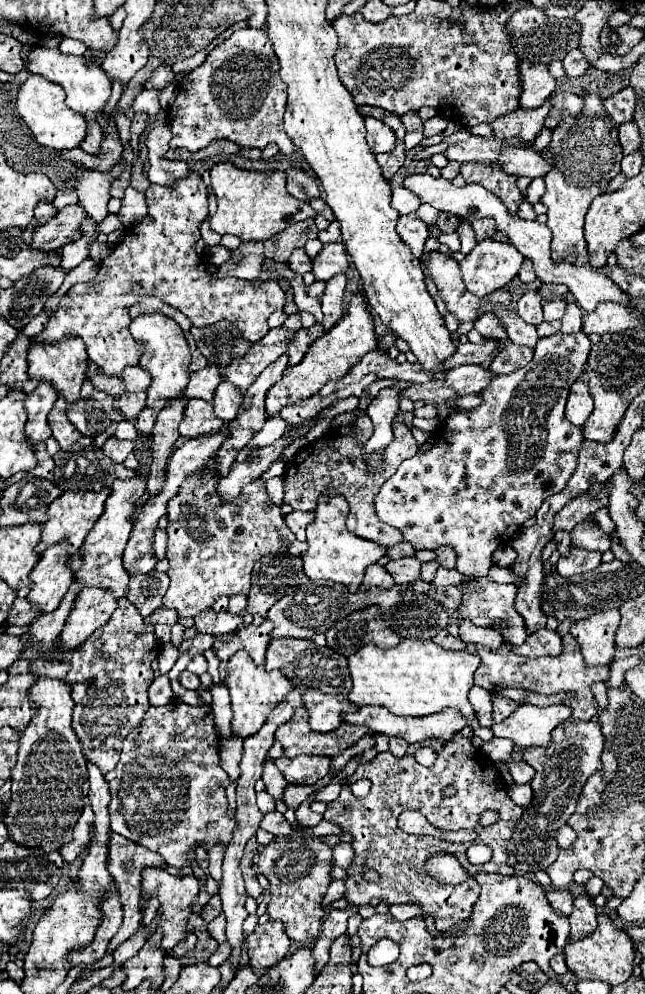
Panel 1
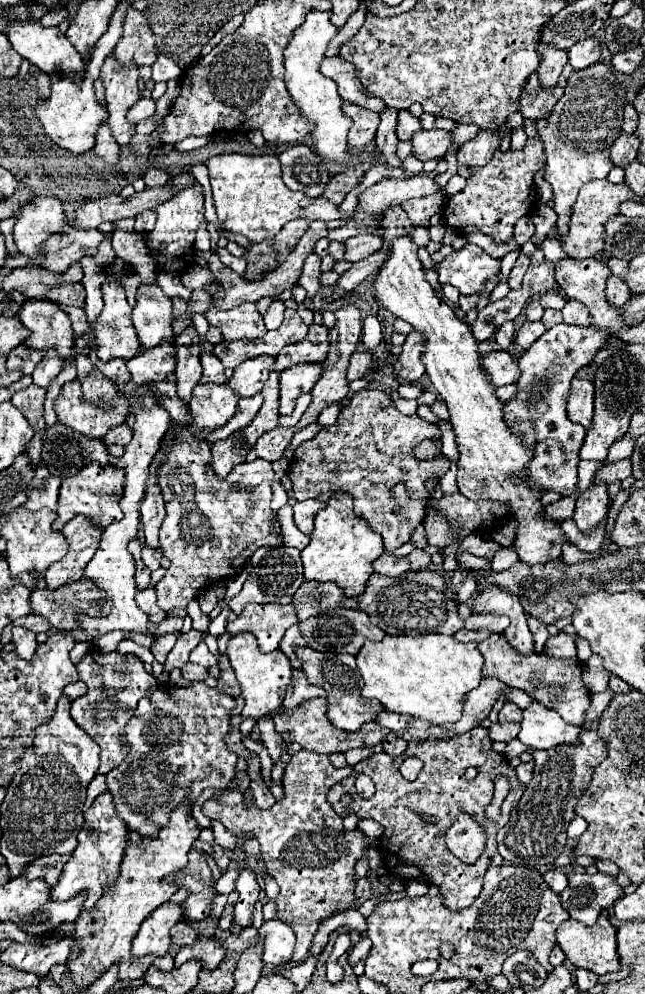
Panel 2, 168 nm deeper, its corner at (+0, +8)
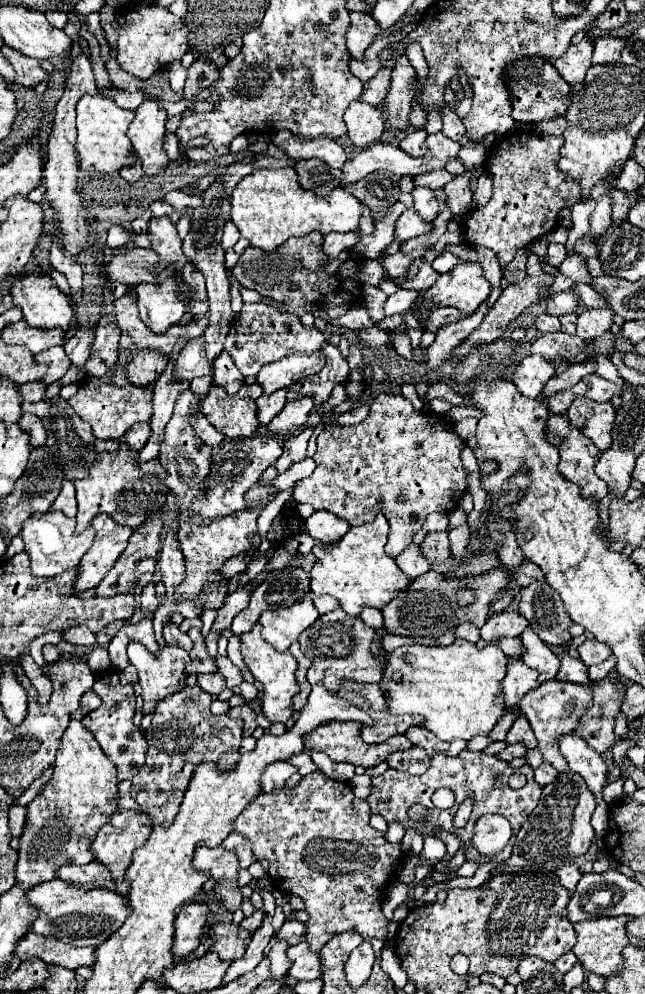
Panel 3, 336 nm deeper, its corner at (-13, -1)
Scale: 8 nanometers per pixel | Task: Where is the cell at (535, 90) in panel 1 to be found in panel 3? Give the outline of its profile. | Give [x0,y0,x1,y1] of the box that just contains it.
[552,33,594,85]

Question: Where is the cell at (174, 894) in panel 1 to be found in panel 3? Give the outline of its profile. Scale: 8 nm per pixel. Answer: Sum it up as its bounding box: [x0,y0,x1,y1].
[192,843,242,911]

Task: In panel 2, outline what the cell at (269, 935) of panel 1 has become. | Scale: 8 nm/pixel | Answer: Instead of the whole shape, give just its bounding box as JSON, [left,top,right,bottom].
[257,920,295,966]

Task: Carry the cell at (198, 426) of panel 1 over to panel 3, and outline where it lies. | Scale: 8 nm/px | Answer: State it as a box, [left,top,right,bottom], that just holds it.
[202,383,262,439]

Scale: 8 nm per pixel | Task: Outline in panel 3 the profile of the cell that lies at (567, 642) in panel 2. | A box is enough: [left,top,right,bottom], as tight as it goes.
[578,639,612,667]

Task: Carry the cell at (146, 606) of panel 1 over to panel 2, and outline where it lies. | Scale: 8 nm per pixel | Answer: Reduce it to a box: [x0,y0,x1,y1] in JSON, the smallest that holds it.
[135,586,165,622]

